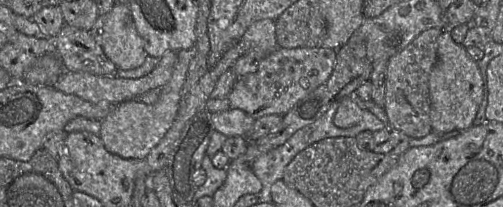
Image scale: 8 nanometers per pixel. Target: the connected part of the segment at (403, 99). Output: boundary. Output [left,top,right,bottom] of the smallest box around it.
[384,28,443,139]

